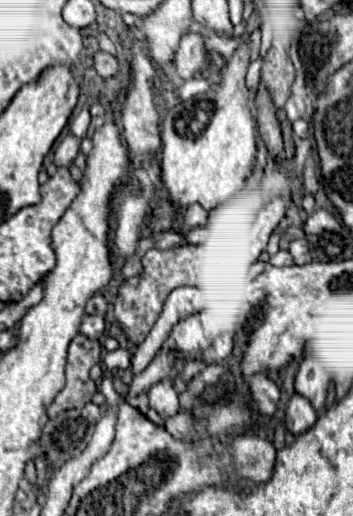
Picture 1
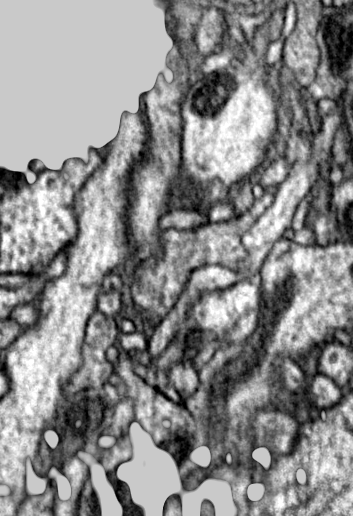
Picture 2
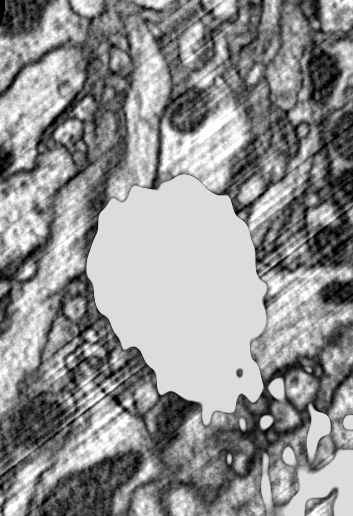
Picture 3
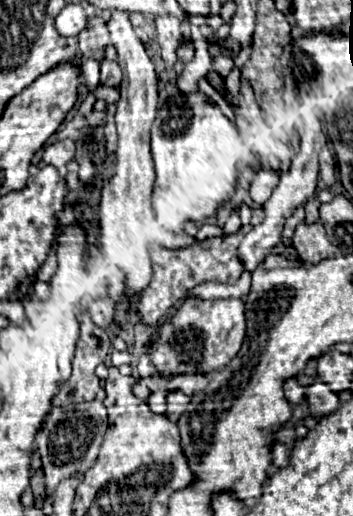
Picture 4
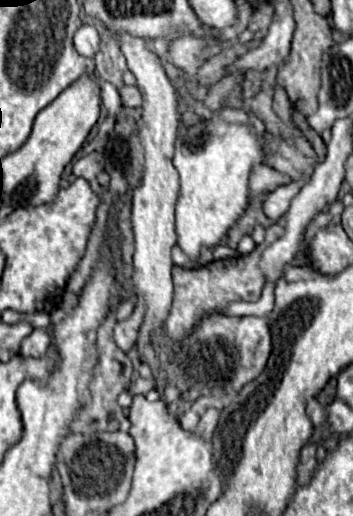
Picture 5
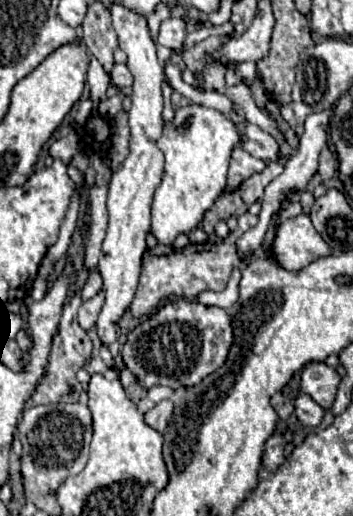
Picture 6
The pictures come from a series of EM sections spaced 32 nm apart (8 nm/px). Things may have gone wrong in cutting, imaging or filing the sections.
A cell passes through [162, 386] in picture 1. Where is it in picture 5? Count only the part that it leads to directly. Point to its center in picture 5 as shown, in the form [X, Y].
[208, 422]

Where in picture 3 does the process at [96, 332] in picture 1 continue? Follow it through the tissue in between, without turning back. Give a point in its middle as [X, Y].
[74, 307]

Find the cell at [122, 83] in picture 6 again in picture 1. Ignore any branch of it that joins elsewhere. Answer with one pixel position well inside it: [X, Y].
[103, 62]

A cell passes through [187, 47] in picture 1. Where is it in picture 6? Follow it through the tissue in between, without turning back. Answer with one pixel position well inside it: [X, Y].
[172, 34]

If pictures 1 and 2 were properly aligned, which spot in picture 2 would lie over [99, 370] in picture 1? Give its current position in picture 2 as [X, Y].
[116, 352]

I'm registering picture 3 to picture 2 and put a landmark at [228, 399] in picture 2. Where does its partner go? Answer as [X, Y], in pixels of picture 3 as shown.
[186, 415]

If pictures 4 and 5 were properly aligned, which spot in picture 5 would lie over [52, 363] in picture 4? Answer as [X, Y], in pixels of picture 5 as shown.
[71, 389]

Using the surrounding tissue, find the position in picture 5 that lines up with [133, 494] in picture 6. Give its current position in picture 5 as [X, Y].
[184, 511]

